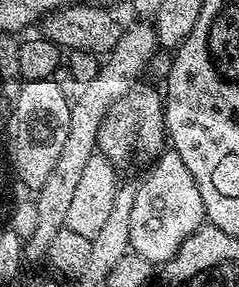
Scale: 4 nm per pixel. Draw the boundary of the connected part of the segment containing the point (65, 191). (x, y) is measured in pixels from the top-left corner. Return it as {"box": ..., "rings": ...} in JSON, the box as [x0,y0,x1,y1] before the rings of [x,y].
{"box":[23,22,159,265],"rings":[[[147,22],[138,23],[135,28],[122,31],[120,40],[112,51],[104,57],[99,74],[85,84],[83,94],[70,103],[71,126],[67,134],[67,142],[63,145],[63,154],[59,154],[59,162],[55,162],[55,170],[47,177],[47,182],[35,194],[35,203],[39,210],[39,223],[35,226],[35,234],[24,241],[23,260],[26,265],[37,264],[49,255],[49,247],[55,234],[65,227],[65,215],[71,206],[71,197],[75,194],[75,186],[79,186],[79,177],[87,167],[87,162],[98,151],[97,139],[99,128],[105,116],[119,98],[123,98],[132,88],[138,87],[141,75],[155,52],[159,50],[157,31]]]}

